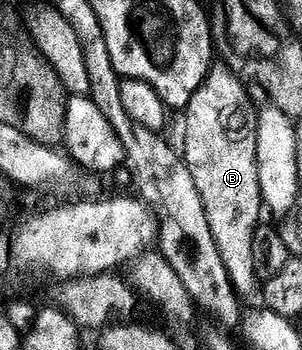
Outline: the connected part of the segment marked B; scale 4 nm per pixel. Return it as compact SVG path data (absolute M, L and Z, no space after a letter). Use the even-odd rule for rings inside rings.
M216 63L213 65L212 70L208 73L203 74L200 86L192 93L192 98L188 101L188 106L184 109L184 134L181 135L180 141L184 144L182 148L182 158L186 167L190 169L190 174L194 177L194 181L198 187L198 194L202 197L202 203L205 205L206 219L210 223L210 231L213 232L214 241L218 245L218 249L222 255L222 262L225 264L226 271L229 273L229 279L232 281L232 292L238 298L239 304L244 304L249 311L259 311L265 308L264 304L264 286L259 275L255 273L254 258L253 258L253 243L255 231L262 224L262 218L260 218L260 209L265 208L264 196L260 190L260 168L256 162L256 135L258 132L257 122L254 120L254 113L252 117L252 101L248 98L250 94L249 86L245 85L239 77L235 77L223 63Z

